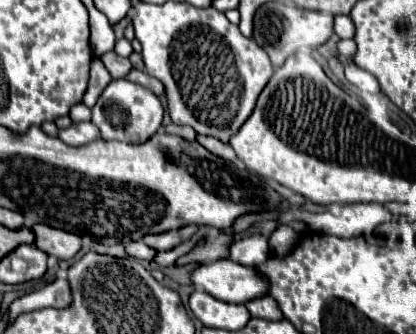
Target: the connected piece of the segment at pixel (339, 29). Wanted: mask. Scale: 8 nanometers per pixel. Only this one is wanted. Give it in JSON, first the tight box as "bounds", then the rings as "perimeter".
{"bounds":[335,17,355,39],"perimeter":[[[335,17],[335,33],[341,39],[353,39],[355,35],[355,25],[349,17]]]}

